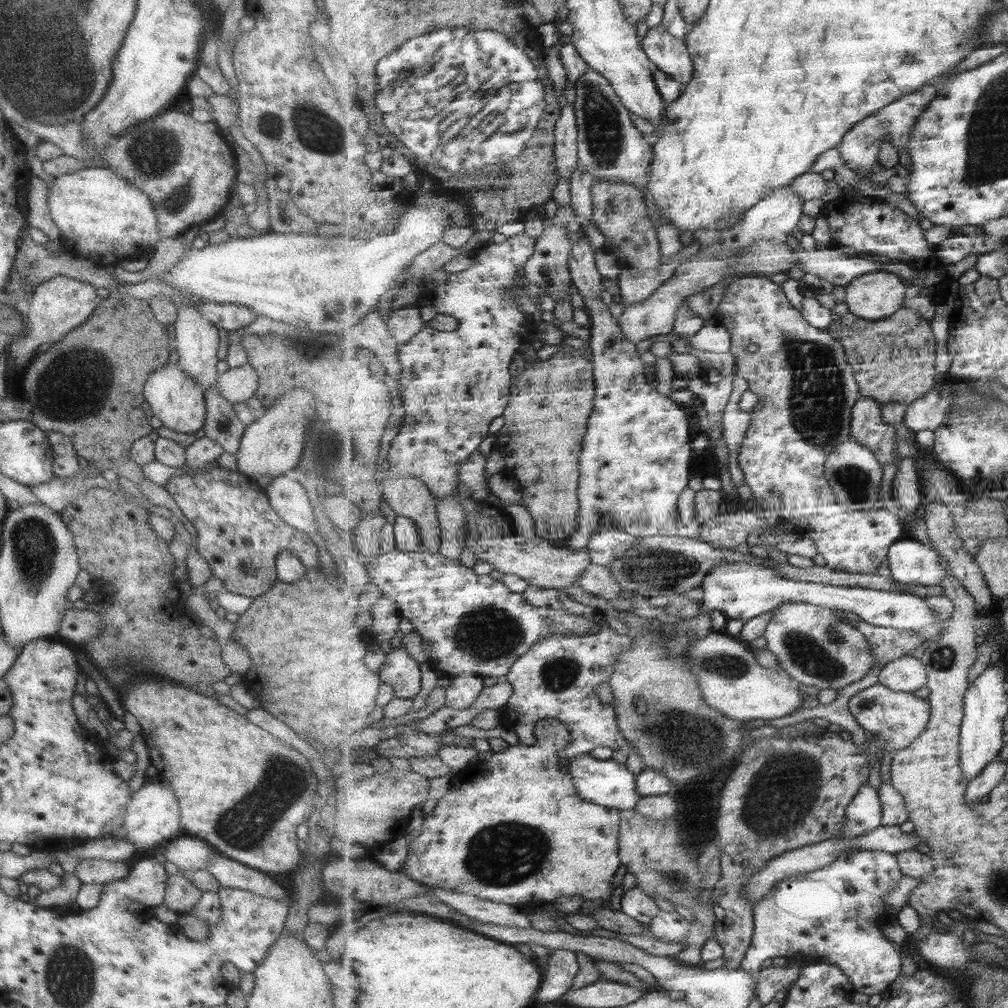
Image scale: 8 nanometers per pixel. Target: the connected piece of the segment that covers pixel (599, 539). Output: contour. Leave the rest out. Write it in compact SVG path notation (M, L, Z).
M608 527L606 530L601 530L589 541L591 562L609 567L617 557L621 557L623 553L627 553L627 550L636 545L639 539L640 536L627 534L619 528Z

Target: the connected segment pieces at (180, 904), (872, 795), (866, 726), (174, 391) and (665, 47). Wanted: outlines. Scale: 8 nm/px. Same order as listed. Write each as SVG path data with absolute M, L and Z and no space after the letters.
M182 871L170 875L164 888L163 905L185 914L191 911L191 907L197 903L202 895L202 890L196 887Z
M868 781L863 783L859 794L847 806L846 824L835 839L853 839L868 835L882 826L883 803L879 791Z
M879 683L859 692L850 701L850 710L865 731L887 738L886 746L891 753L911 747L927 731L932 716L932 704L929 700L917 697L913 692L894 692L887 685Z
M178 362L157 368L143 384L142 395L149 404L153 416L160 420L162 426L181 432L181 434L193 434L203 426L206 415L206 406L204 401L204 392L201 386L197 386L179 366Z
M661 22L648 28L642 39L643 49L653 64L684 85L693 80L695 65L686 40L673 36Z

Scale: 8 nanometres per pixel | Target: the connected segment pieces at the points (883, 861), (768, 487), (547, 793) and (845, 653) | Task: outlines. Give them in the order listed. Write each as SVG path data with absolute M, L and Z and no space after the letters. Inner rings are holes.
M855 850L845 856L837 856L833 864L809 874L797 874L775 882L769 894L754 906L755 932L753 944L742 962L745 970L758 979L759 973L772 958L783 956L807 965L812 962L830 962L843 969L849 977L854 992L867 996L881 995L901 974L901 948L883 935L883 926L890 920L885 914L885 893L895 889L903 877L896 854L881 850Z
M740 278L736 282L727 285L725 289L725 296L721 306L718 310L718 314L715 314L713 323L724 326L729 330L732 335L732 350L735 355L735 374L743 377L748 382L748 388L757 396L757 402L752 408L753 422L747 430L747 436L743 440L743 446L739 450L739 463L746 478L746 483L749 486L752 494L755 496L756 503L759 503L765 511L771 510L771 512L779 515L782 520L795 519L797 528L795 532L799 532L801 535L810 536L816 544L819 546L819 552L823 556L826 565L839 571L847 571L850 573L861 574L877 574L877 569L883 564L883 561L887 559L891 546L894 546L895 542L899 541L905 536L905 526L902 523L901 517L897 516L897 513L887 509L887 506L882 509L867 511L852 511L847 505L840 504L838 502L838 496L831 489L828 481L825 478L825 463L827 463L827 457L829 453L833 452L839 445L845 443L845 441L852 438L852 420L853 411L858 400L861 398L860 384L855 378L854 368L851 366L848 357L846 356L845 348L843 344L840 344L839 339L835 334L827 332L827 330L819 329L810 322L805 320L802 310L796 310L793 308L793 304L789 302L789 298L785 296L783 288L779 284L775 284L773 280L767 280L767 278ZM749 344L755 344L759 349L754 353L748 353L745 351Z
M546 719L537 724L535 728L536 746L526 746L519 743L516 746L508 747L503 752L495 753L493 756L479 762L477 766L477 780L475 780L475 760L468 764L463 770L454 774L451 779L449 790L445 796L441 797L434 809L425 816L422 830L418 837L410 844L410 853L406 860L405 872L407 876L420 883L429 884L429 886L439 886L455 892L471 893L473 896L489 900L491 902L501 902L503 904L518 907L520 910L537 911L543 903L551 903L559 896L579 896L582 895L587 901L599 902L603 907L611 904L611 888L613 888L613 878L617 870L621 868L620 854L620 832L622 827L622 811L616 808L607 808L600 804L579 798L575 784L569 773L563 773L561 764L559 764L558 753L569 747L573 741L571 732L563 722L554 719Z
M785 602L777 606L771 613L771 622L767 624L764 637L767 639L767 649L777 655L780 666L799 684L813 686L819 691L834 689L835 691L859 682L869 674L875 664L875 655L871 652L865 634L855 626L845 623L833 614L827 607L811 604L809 602Z

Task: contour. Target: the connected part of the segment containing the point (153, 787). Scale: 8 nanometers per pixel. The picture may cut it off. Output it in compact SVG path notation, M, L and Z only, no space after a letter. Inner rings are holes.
M158 780L143 783L138 790L131 793L122 815L122 838L131 842L137 851L156 848L159 844L165 843L170 836L177 835L179 829L179 804L171 788Z

